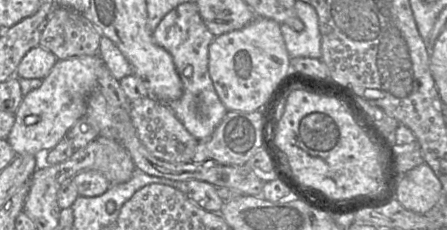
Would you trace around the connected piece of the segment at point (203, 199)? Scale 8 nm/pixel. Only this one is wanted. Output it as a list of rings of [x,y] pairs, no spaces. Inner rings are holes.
[[[167,179],[167,184],[180,190],[204,210],[220,213],[224,201],[217,193],[217,187],[200,180],[176,181]]]

